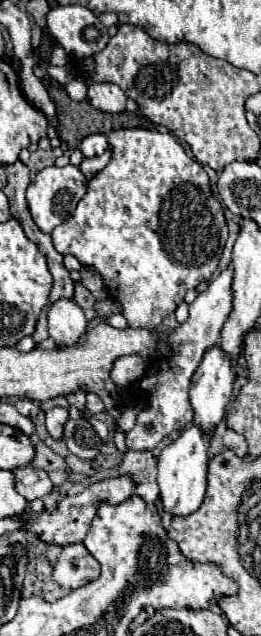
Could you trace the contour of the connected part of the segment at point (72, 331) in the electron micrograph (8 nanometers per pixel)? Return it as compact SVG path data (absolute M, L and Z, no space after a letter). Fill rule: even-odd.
M57 300L49 310L49 336L59 348L73 346L87 332L87 318L73 300Z

